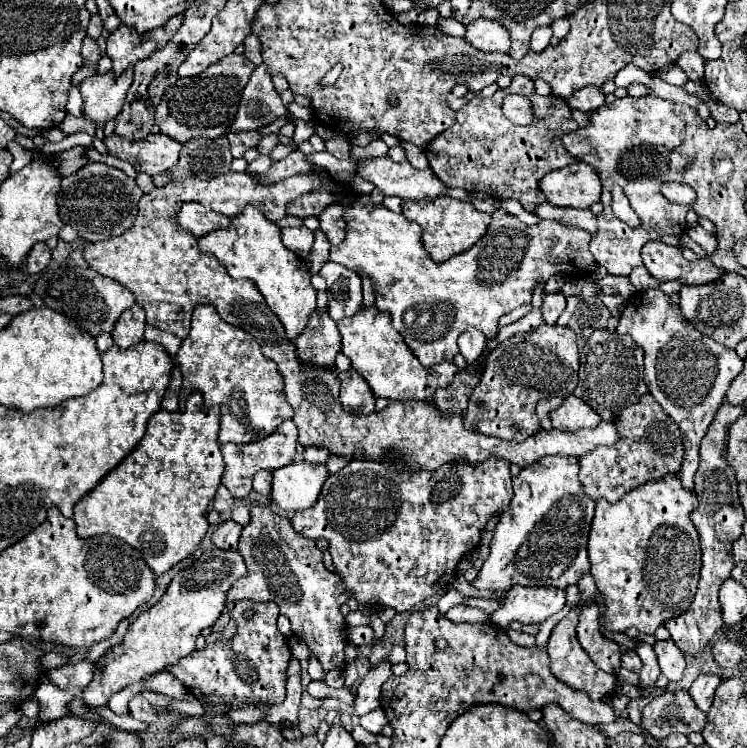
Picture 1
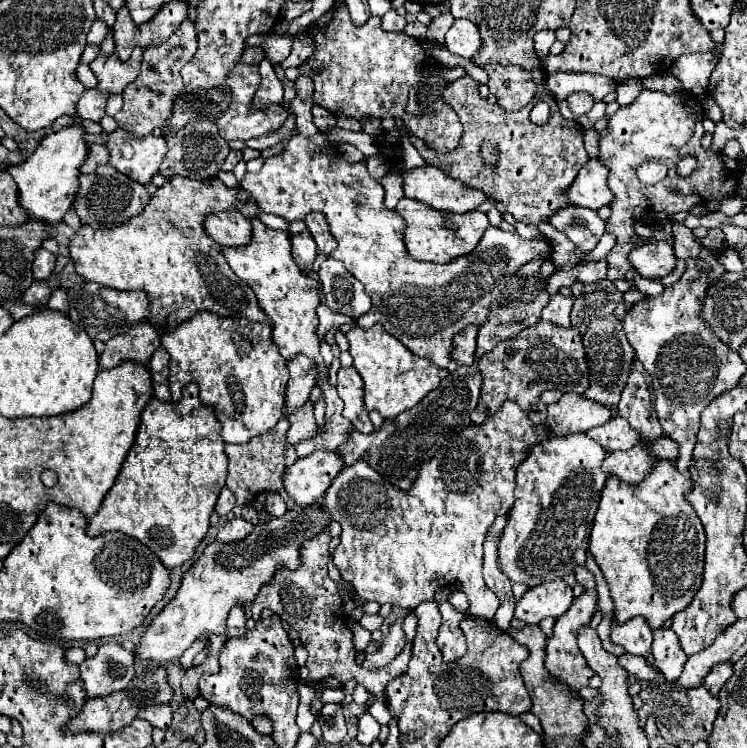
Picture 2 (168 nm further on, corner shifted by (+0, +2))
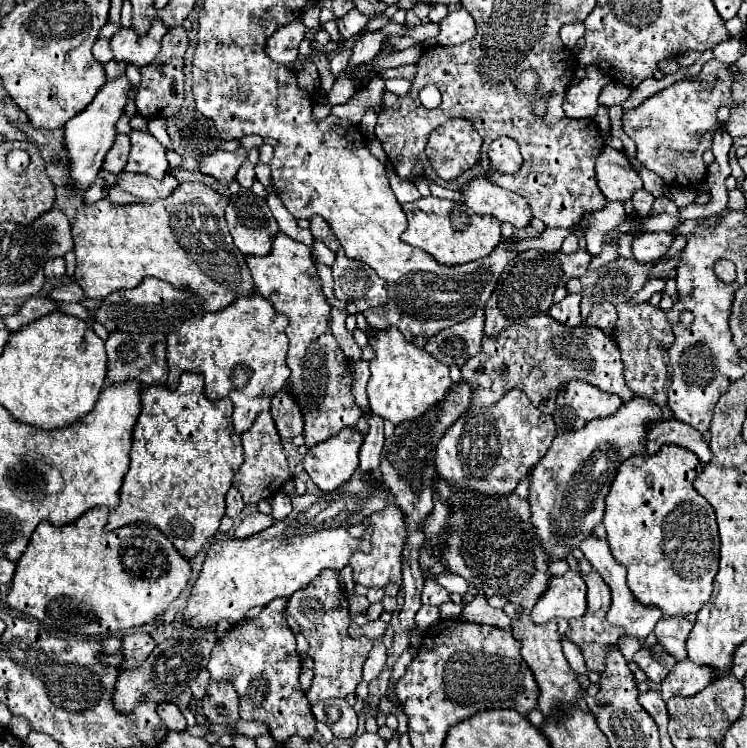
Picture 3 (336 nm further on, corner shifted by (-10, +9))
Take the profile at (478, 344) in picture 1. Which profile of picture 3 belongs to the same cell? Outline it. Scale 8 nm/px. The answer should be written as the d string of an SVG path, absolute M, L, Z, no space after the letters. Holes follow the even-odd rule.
M476 310L476 314L452 328L440 330L430 338L426 352L430 352L436 360L452 366L464 366L472 356L480 354L480 344L484 338L484 310Z

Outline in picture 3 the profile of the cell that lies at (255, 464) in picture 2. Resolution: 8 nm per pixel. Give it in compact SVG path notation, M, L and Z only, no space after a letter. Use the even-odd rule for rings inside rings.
M264 412L256 418L256 422L252 424L252 428L248 432L244 432L242 436L242 446L244 446L244 462L240 466L240 470L234 474L234 488L240 490L242 498L246 504L258 504L260 500L272 498L274 494L280 492L280 488L284 486L284 482L288 482L290 476L290 466L286 462L286 454L284 454L284 446L282 446L282 438L272 422L272 414Z

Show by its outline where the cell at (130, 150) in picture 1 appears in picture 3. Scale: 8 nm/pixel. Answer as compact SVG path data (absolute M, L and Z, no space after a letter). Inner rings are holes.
M132 130L128 136L132 142L132 150L124 170L136 172L136 174L148 174L156 180L164 178L168 170L166 148L150 132Z

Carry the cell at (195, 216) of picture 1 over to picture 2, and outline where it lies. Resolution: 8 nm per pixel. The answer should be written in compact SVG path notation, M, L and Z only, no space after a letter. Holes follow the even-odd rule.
M236 208L214 213L204 221L206 233L220 245L244 247L252 239L252 225Z

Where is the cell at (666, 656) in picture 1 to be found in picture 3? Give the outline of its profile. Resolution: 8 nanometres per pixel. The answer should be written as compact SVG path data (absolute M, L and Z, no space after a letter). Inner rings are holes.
M674 616L674 618L662 618L656 624L654 634L658 642L668 650L668 654L672 654L676 660L684 660L686 636L690 634L690 630L692 630L692 624L688 620L684 620L682 616Z

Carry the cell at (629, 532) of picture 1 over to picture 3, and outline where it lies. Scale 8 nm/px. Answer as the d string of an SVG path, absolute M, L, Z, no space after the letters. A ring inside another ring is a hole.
M662 446L652 456L632 456L618 468L612 488L606 496L604 526L614 560L628 570L628 586L638 602L656 606L664 618L698 612L712 594L712 582L718 572L718 526L714 508L694 490L692 482L700 474L700 460L694 452L680 446Z

